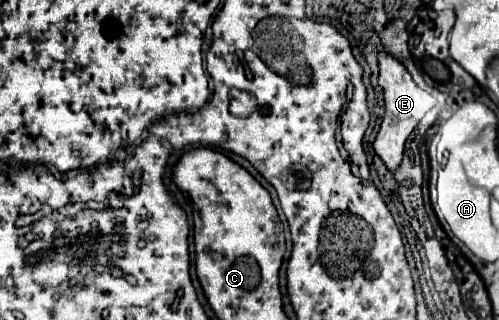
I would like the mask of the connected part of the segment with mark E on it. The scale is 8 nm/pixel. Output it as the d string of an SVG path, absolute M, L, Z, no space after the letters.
M380 51L378 63L380 63L378 85L384 91L384 117L382 117L382 125L380 125L380 131L378 131L376 141L374 141L374 149L376 149L376 155L386 163L386 167L390 171L394 171L402 161L406 139L416 129L418 121L426 115L426 111L430 111L436 105L436 99L412 81L410 73L406 71L406 67L396 57Z

